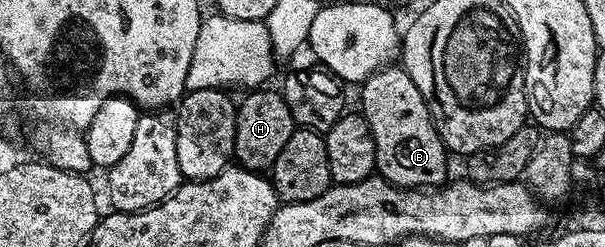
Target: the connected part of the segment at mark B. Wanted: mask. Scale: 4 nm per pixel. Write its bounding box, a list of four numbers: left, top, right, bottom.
[359,66,450,189]

